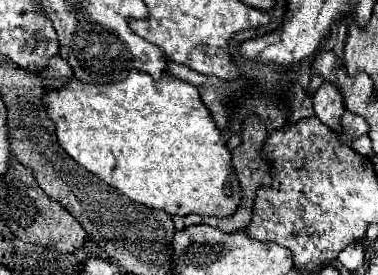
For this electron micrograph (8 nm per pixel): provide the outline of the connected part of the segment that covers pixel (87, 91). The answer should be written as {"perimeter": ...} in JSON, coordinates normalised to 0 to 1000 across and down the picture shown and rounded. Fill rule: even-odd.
{"perimeter":[[[347,258],[341,280],[320,302],[294,302],[294,309],[220,309],[209,302],[204,287],[188,287],[172,324],[156,324],[156,331],[119,331],[119,353],[114,353],[119,382],[124,382],[124,411],[130,425],[140,433],[140,447],[151,455],[151,505],[156,505],[156,527],[209,593],[220,600],[230,622],[251,629],[262,651],[272,651],[278,665],[288,665],[294,680],[304,680],[310,695],[320,695],[325,709],[336,709],[347,731],[362,731],[362,738],[378,738],[399,760],[426,760],[426,767],[442,767],[447,782],[474,782],[474,789],[489,789],[489,782],[563,782],[563,789],[606,789],[611,775],[622,775],[622,760],[632,753],[638,738],[638,680],[632,680],[632,658],[622,644],[622,622],[611,615],[611,549],[601,542],[595,513],[585,505],[585,476],[574,469],[553,396],[537,382],[532,353],[526,353],[526,331],[495,302],[495,295],[479,295],[468,280],[431,280],[426,295],[405,295],[389,265],[368,265],[368,258]]]}

